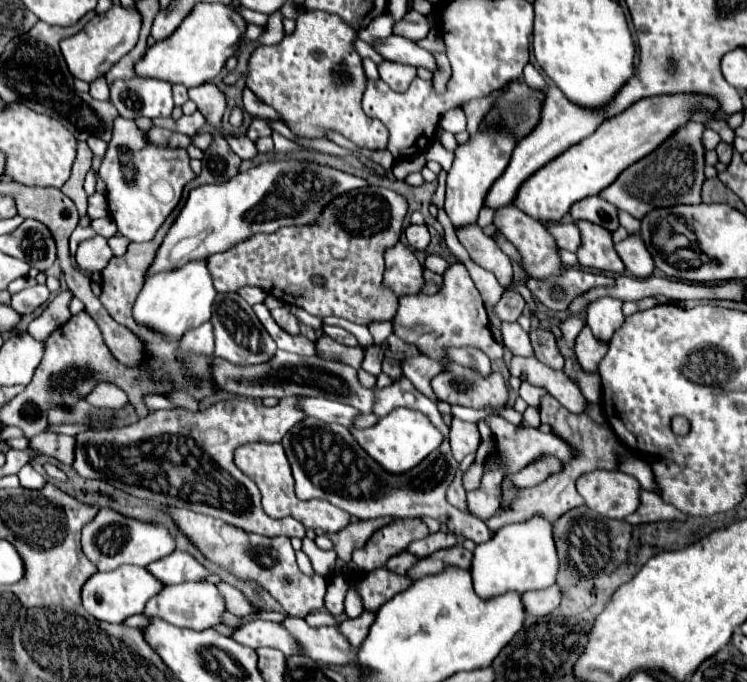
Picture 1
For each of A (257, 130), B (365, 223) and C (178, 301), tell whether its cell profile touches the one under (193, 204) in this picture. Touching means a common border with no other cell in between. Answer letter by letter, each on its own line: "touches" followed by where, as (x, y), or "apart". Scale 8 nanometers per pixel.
A: apart
B: touches (287, 225)
C: touches (176, 268)

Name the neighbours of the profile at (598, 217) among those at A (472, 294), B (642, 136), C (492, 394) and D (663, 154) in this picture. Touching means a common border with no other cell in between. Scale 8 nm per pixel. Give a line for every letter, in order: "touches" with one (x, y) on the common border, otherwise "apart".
A: apart
B: touches (582, 199)
C: apart
D: touches (608, 202)

